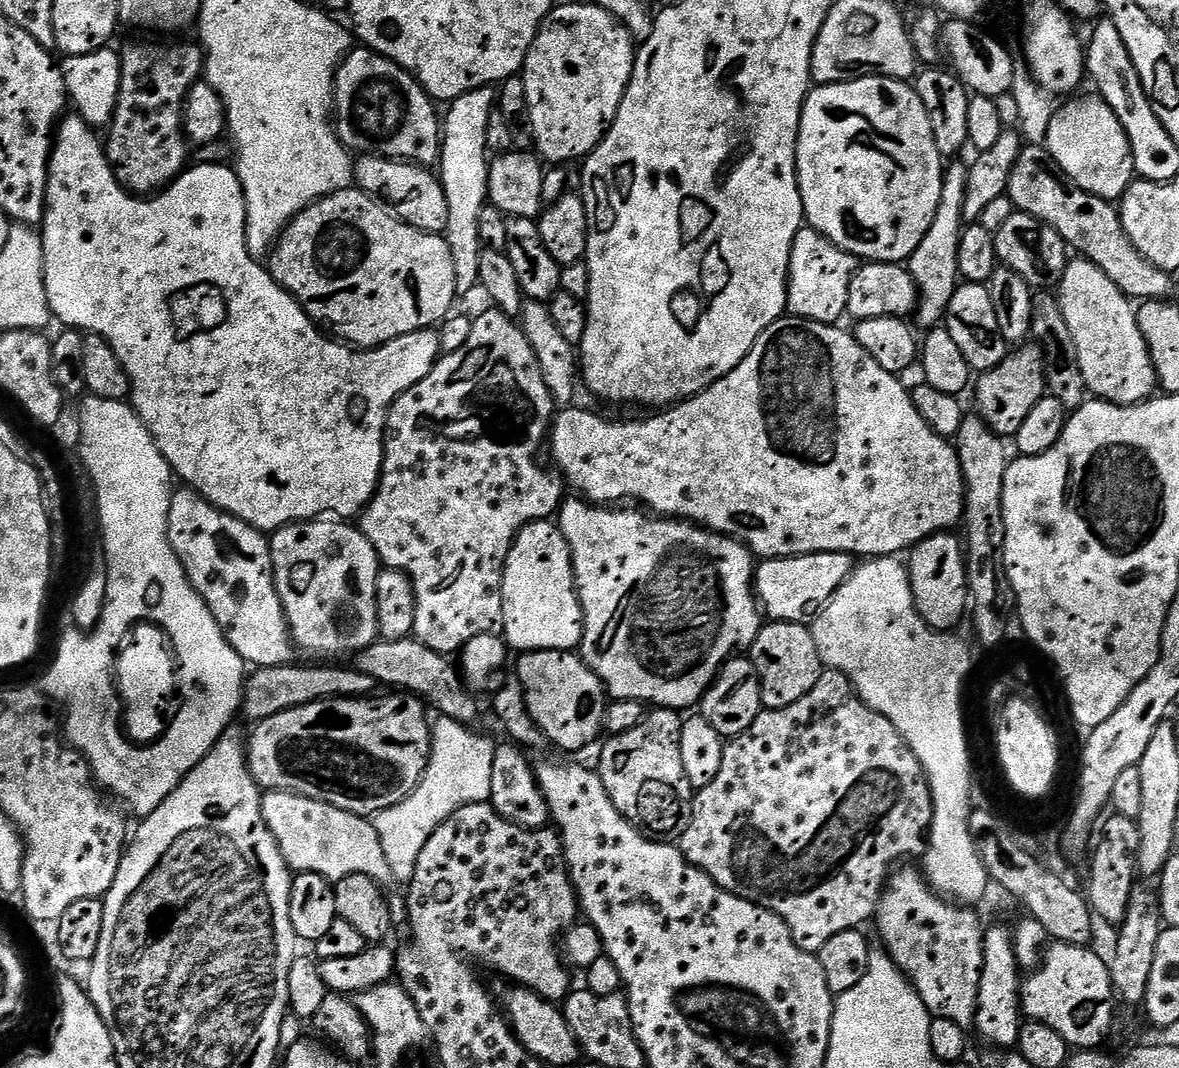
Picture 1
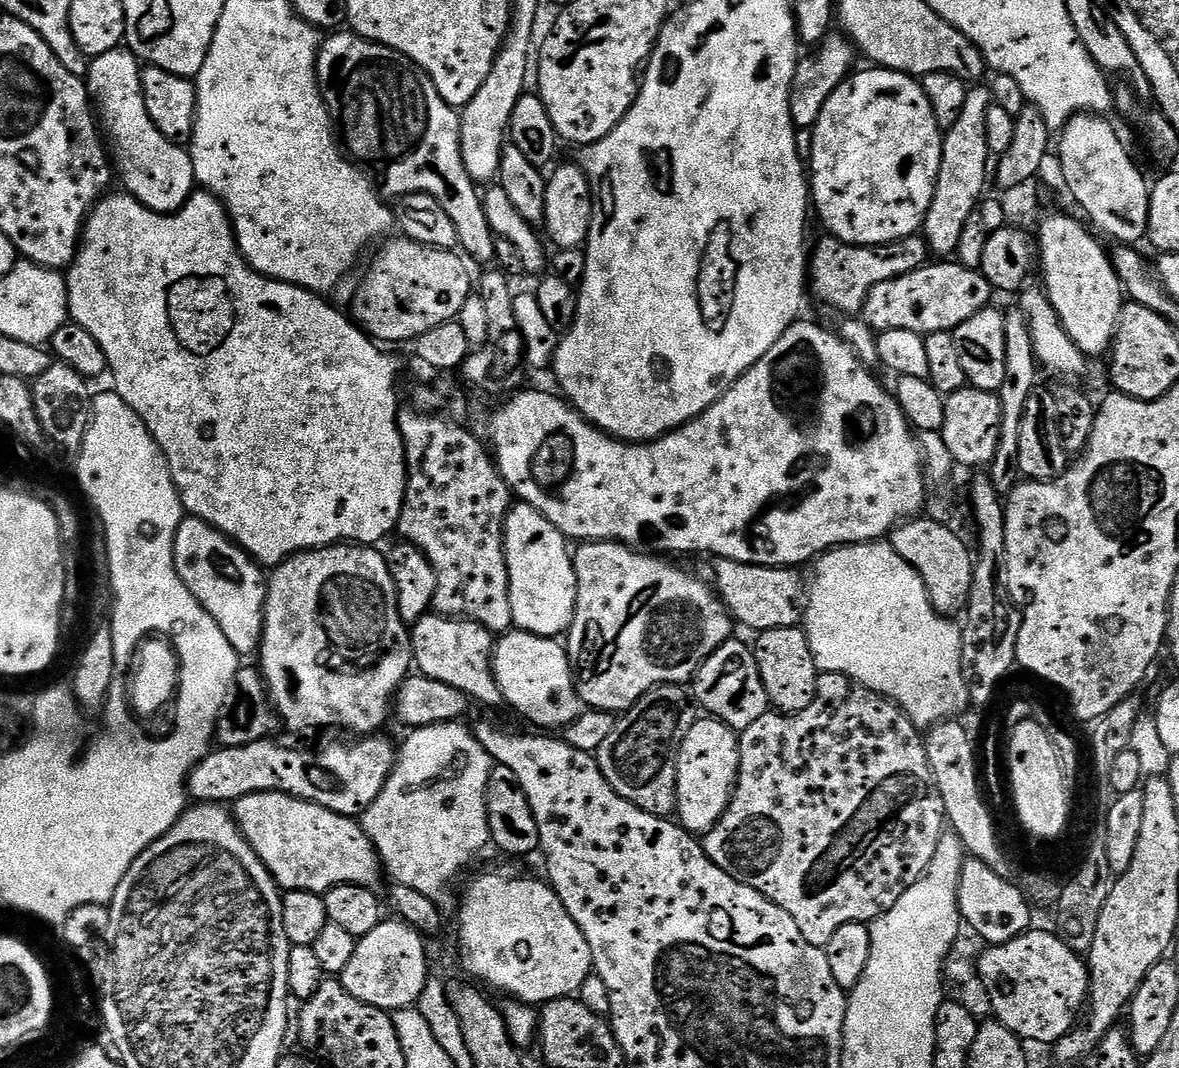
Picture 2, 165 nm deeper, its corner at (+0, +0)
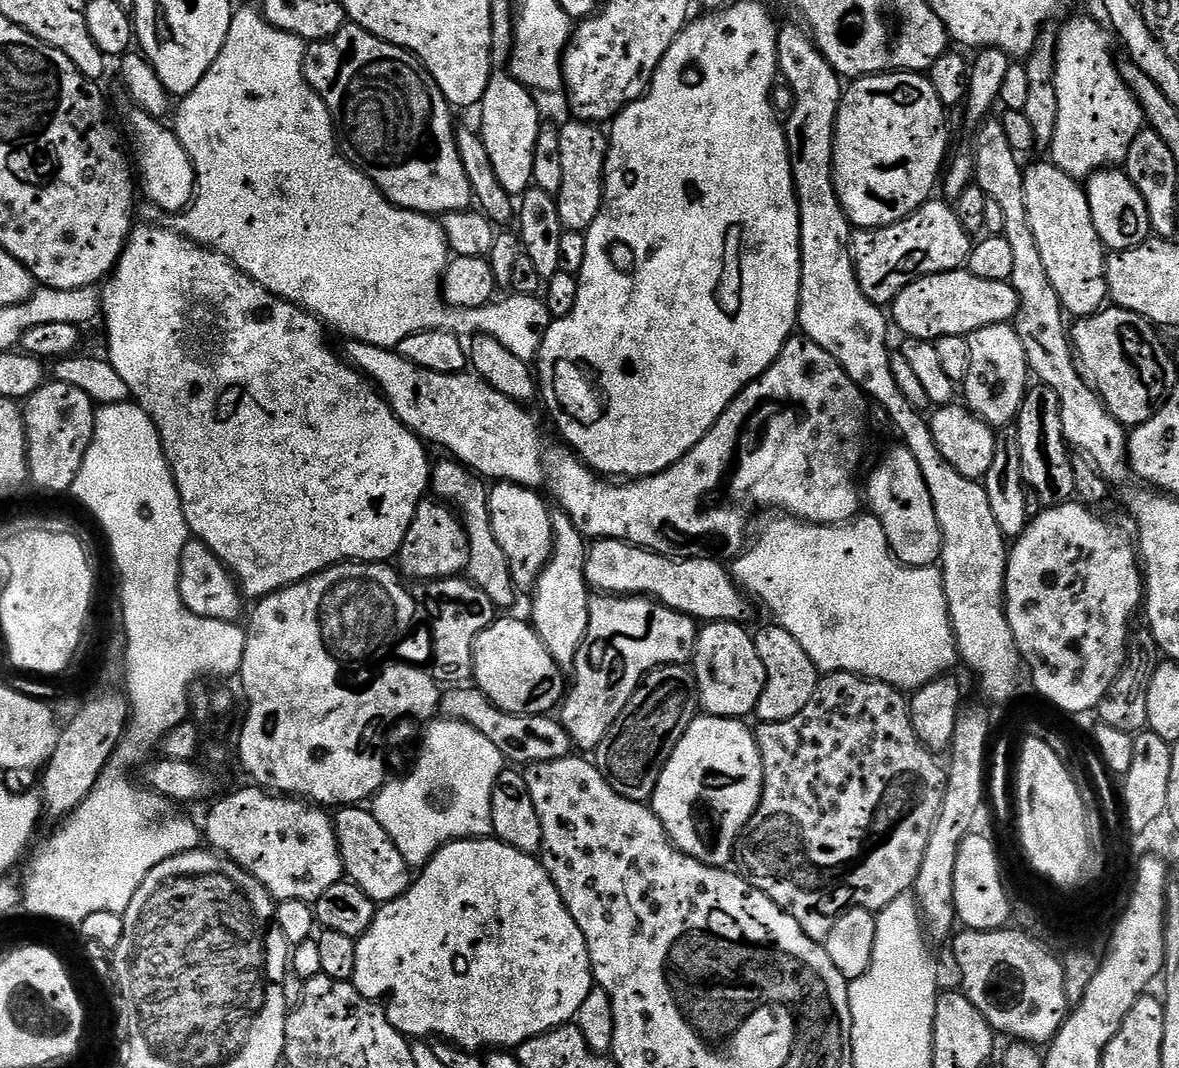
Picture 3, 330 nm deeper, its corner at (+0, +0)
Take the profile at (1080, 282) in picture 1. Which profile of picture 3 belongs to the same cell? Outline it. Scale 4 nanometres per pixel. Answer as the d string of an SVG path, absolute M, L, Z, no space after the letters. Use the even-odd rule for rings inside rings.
M1051 162L1027 165L1024 168L1024 189L1030 230L1034 230L1038 254L1042 254L1050 286L1054 286L1058 294L1061 309L1072 318L1093 316L1105 307L1108 283L1104 277L1106 249L1098 230L1094 230L1087 191L1081 181L1070 178Z

